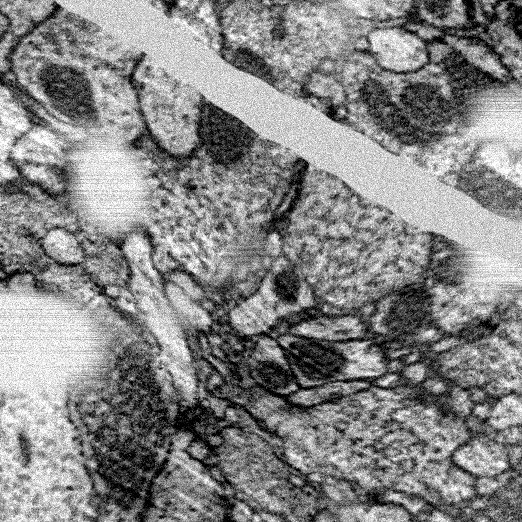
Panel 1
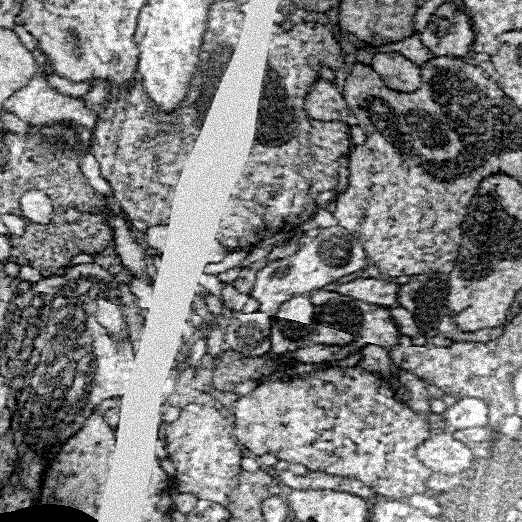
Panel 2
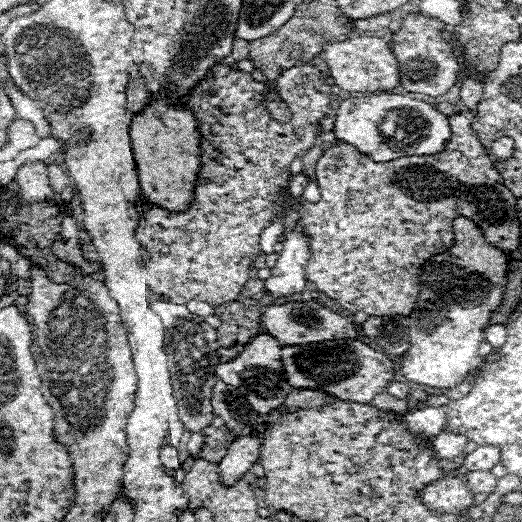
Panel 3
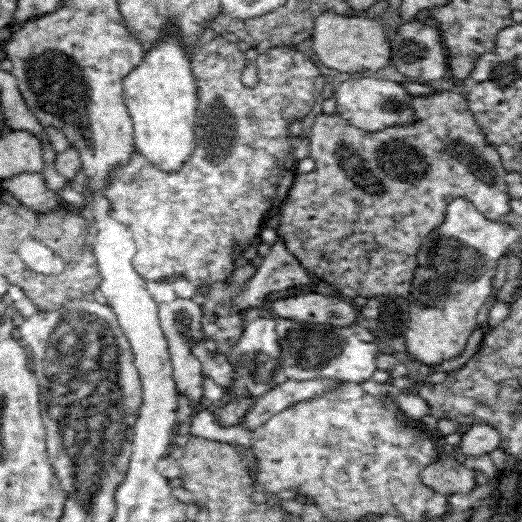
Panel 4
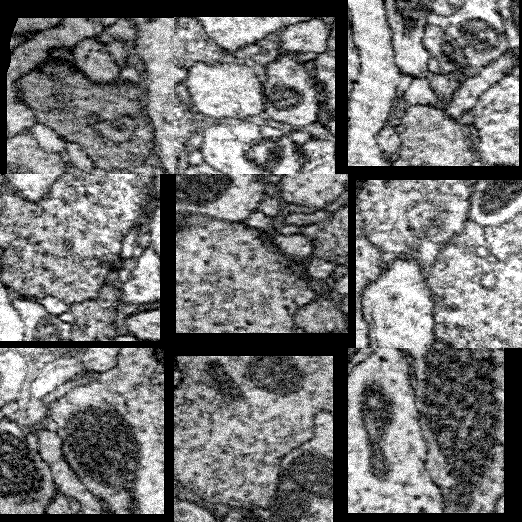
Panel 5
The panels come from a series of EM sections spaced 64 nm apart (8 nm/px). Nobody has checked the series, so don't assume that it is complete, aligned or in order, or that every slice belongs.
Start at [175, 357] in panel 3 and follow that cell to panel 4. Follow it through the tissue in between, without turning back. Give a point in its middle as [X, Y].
[181, 320]

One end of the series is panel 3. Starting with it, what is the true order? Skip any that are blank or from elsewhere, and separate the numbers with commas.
3, 5, 4, 1, 2

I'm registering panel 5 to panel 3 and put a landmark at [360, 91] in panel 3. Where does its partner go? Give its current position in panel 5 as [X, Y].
[227, 118]

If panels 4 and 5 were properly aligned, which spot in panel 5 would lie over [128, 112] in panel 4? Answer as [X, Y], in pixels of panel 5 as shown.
[366, 313]

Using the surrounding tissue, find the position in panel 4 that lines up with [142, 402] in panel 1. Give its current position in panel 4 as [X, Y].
[111, 407]

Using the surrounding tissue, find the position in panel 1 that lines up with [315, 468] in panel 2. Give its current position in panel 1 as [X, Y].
[358, 481]

